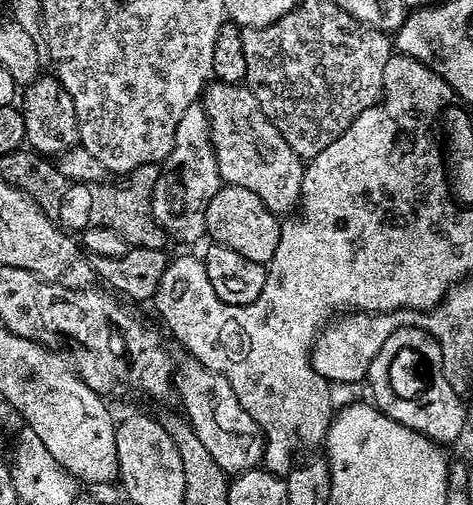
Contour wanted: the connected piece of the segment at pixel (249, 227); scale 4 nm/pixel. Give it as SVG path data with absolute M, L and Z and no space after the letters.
M227 184L221 185L219 192L210 200L210 208L206 208L206 234L215 245L225 246L230 252L238 252L238 256L246 256L246 260L268 263L274 256L274 248L278 248L281 219L254 196L254 192L246 192L246 188L238 188Z

